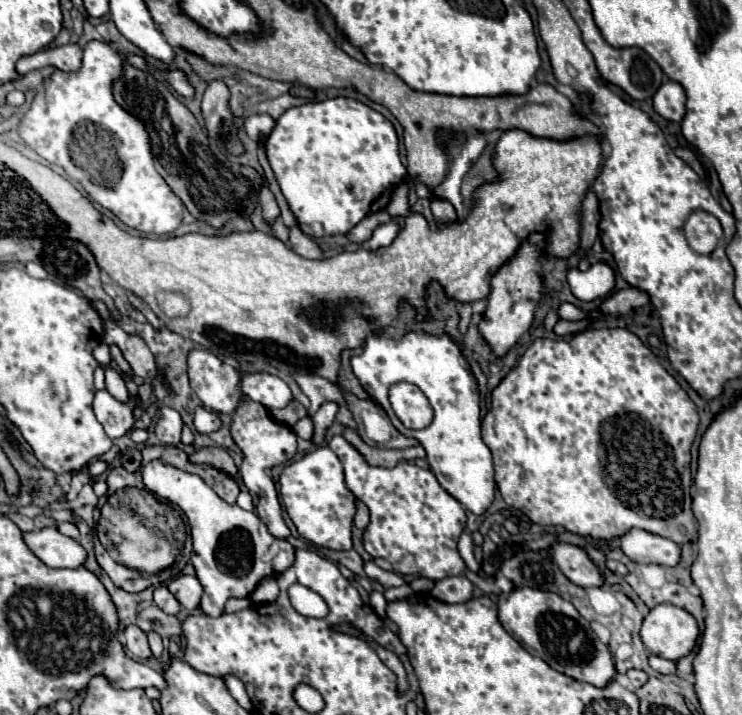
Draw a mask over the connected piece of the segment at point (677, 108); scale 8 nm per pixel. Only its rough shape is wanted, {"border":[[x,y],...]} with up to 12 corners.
{"border":[[666,80],[654,94],[654,110],[674,122],[686,114],[686,94]]}

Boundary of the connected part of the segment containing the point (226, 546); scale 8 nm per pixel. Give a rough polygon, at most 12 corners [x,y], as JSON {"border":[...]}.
{"border":[[152,460],[142,478],[180,506],[204,588],[220,616],[296,560],[254,512],[200,476]]}

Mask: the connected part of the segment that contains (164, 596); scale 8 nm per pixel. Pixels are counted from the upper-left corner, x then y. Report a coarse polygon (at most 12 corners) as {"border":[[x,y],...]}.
{"border":[[166,586],[154,590],[154,602],[166,614],[178,614],[180,602]]}

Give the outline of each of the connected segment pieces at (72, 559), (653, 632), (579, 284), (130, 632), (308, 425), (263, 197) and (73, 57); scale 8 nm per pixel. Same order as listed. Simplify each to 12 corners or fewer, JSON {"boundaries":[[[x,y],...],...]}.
{"boundaries":[[[56,528],[24,532],[26,546],[50,568],[86,560],[76,540]],[[658,604],[640,638],[654,656],[678,662],[696,646],[696,618]],[[598,262],[586,272],[568,270],[578,300],[594,302],[614,290],[614,270]],[[138,626],[124,628],[126,648],[138,656],[152,656],[148,636]],[[302,418],[296,422],[294,432],[310,440],[312,438],[312,418]],[[268,187],[260,190],[259,203],[264,218],[272,224],[280,216],[280,208]],[[78,44],[56,46],[22,56],[20,74],[40,66],[75,72],[82,48]]]}

